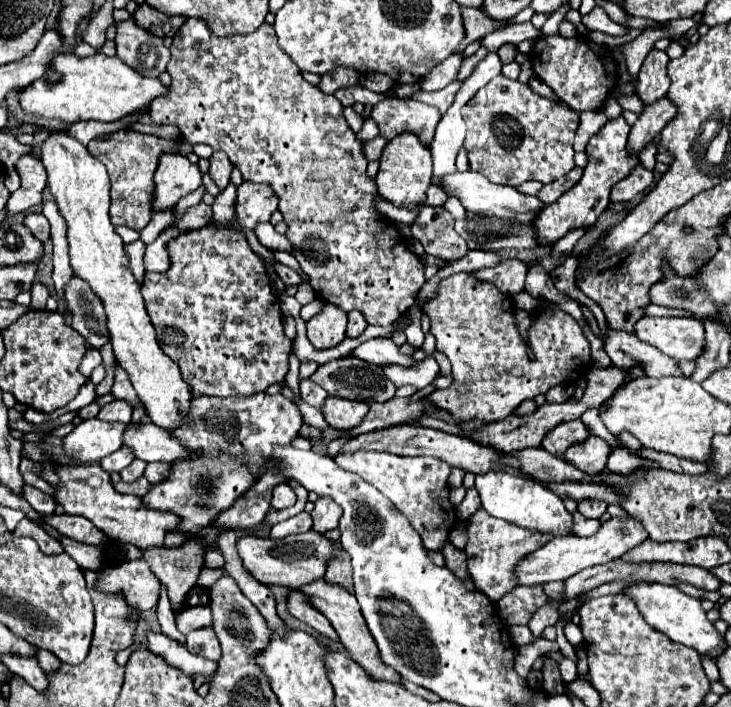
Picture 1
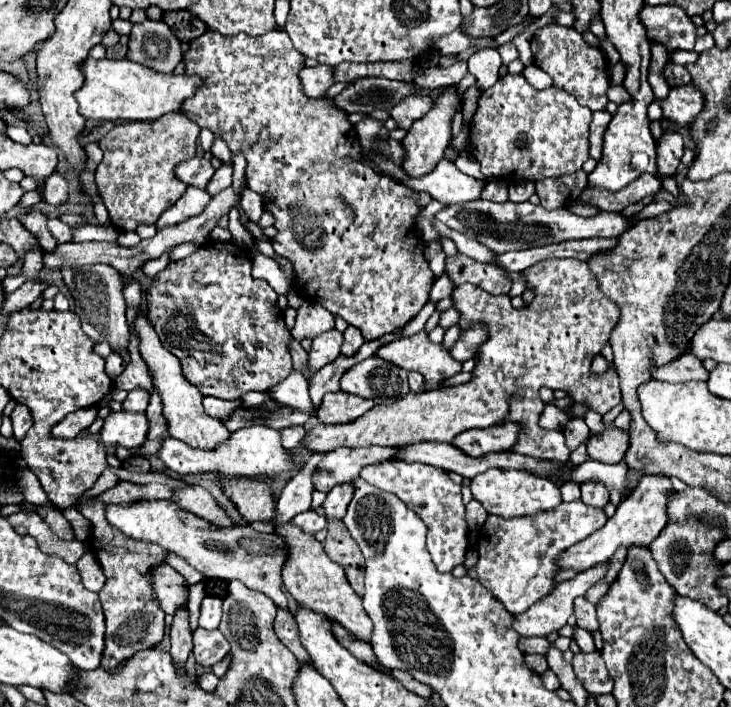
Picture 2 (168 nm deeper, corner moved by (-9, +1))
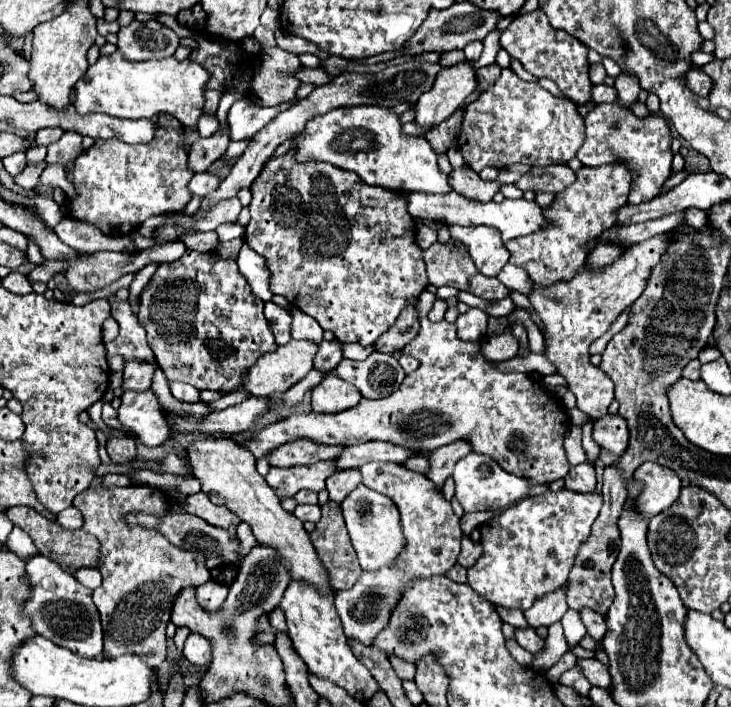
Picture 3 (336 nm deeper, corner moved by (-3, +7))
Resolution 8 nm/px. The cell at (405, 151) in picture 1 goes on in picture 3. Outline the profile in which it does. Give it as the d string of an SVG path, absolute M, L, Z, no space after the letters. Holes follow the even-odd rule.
M463 62L451 68L443 68L429 92L425 92L415 104L415 124L425 132L445 122L477 88L473 62Z

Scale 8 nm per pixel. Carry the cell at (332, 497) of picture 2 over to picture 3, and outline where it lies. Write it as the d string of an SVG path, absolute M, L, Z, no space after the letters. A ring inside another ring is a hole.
M341 470L341 472L335 472L331 478L327 478L329 500L341 504L345 500L345 496L351 490L355 490L359 484L361 484L359 470Z

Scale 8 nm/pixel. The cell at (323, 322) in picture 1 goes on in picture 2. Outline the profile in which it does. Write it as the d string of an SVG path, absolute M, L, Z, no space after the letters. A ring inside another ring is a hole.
M335 328L329 330L329 332L323 332L317 338L313 338L313 346L307 352L307 370L309 372L303 372L303 376L309 380L311 374L315 374L325 364L333 362L339 356L341 342L343 342L343 334L337 332Z

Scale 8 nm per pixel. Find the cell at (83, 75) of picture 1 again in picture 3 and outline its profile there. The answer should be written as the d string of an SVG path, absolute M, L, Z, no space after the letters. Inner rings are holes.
M115 52L111 56L99 56L99 60L87 68L85 76L75 84L73 106L81 114L101 112L117 118L153 118L159 112L175 116L185 126L197 126L203 114L203 88L209 80L209 72L189 60L177 62L175 58L129 62Z

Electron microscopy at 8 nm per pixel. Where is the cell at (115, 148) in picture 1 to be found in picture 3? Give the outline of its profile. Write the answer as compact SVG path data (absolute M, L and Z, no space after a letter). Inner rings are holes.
M157 116L157 132L155 132L155 138L149 142L149 144L125 144L121 140L95 140L95 144L85 150L77 160L75 160L75 168L73 168L73 182L75 182L75 190L77 190L77 198L69 202L69 214L77 220L83 220L83 222L89 222L89 224L95 224L103 234L109 234L109 236L127 236L131 234L131 230L135 230L137 226L141 226L141 222L145 222L147 218L151 216L159 216L159 214L165 214L165 212L181 212L183 206L191 200L191 194L189 194L189 180L193 178L193 172L187 168L187 152L185 152L185 130L183 130L183 124L179 120L173 120L171 116Z

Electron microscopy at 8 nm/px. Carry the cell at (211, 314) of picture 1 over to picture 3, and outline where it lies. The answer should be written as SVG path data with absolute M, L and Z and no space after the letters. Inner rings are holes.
M187 250L179 260L165 262L157 268L145 290L141 292L139 324L147 330L149 346L157 364L165 370L169 380L179 380L197 390L231 392L241 388L241 376L265 354L277 350L273 332L263 314L265 302L255 298L249 282L237 268L235 260L223 260L215 250L195 252Z

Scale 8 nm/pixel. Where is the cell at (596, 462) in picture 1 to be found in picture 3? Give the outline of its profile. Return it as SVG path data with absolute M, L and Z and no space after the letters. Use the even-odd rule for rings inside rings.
M603 416L593 424L593 440L613 456L621 456L627 448L629 430L623 416Z

